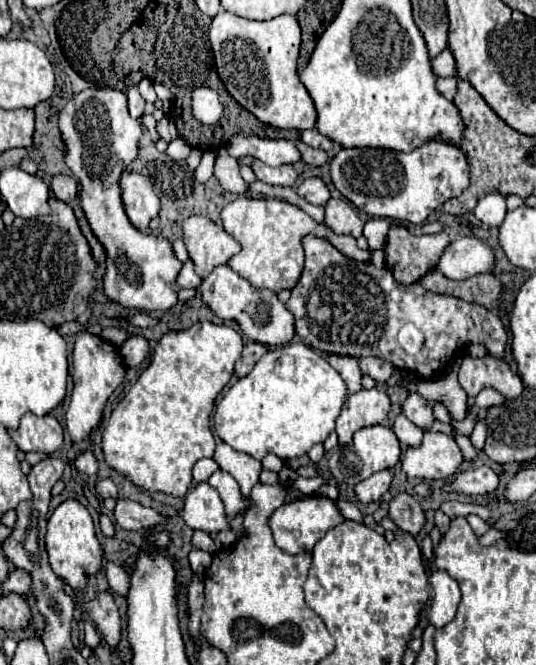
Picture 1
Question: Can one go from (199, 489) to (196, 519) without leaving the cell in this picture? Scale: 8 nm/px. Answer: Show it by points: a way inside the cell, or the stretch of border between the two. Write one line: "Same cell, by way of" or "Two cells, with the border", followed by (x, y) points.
Same cell, by way of (193, 503)

